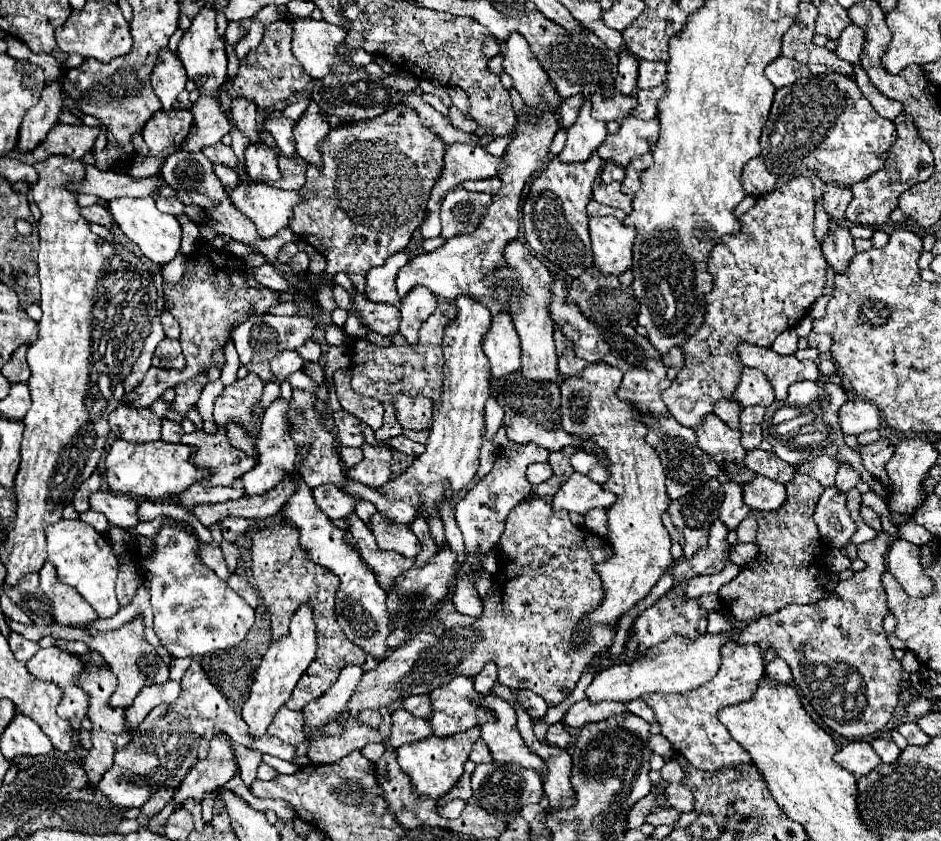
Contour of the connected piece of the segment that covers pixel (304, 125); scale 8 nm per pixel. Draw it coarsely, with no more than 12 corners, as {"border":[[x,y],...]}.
{"border":[[316,102],[296,120],[296,152],[322,166],[318,144],[330,124]]}

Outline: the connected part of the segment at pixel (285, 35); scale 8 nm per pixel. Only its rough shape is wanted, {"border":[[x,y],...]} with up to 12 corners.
{"border":[[286,20],[268,24],[242,60],[230,98],[266,108],[310,78],[290,50]]}

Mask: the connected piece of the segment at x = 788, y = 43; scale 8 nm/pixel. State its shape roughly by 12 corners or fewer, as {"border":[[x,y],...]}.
{"border":[[800,2],[781,54],[806,64],[812,74],[854,68],[812,42],[816,8]]}

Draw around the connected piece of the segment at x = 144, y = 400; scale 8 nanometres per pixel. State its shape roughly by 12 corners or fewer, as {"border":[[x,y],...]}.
{"border":[[200,244],[164,284],[188,366],[150,368],[122,402],[150,406],[212,366],[234,320],[266,314],[274,290],[254,268]]}

